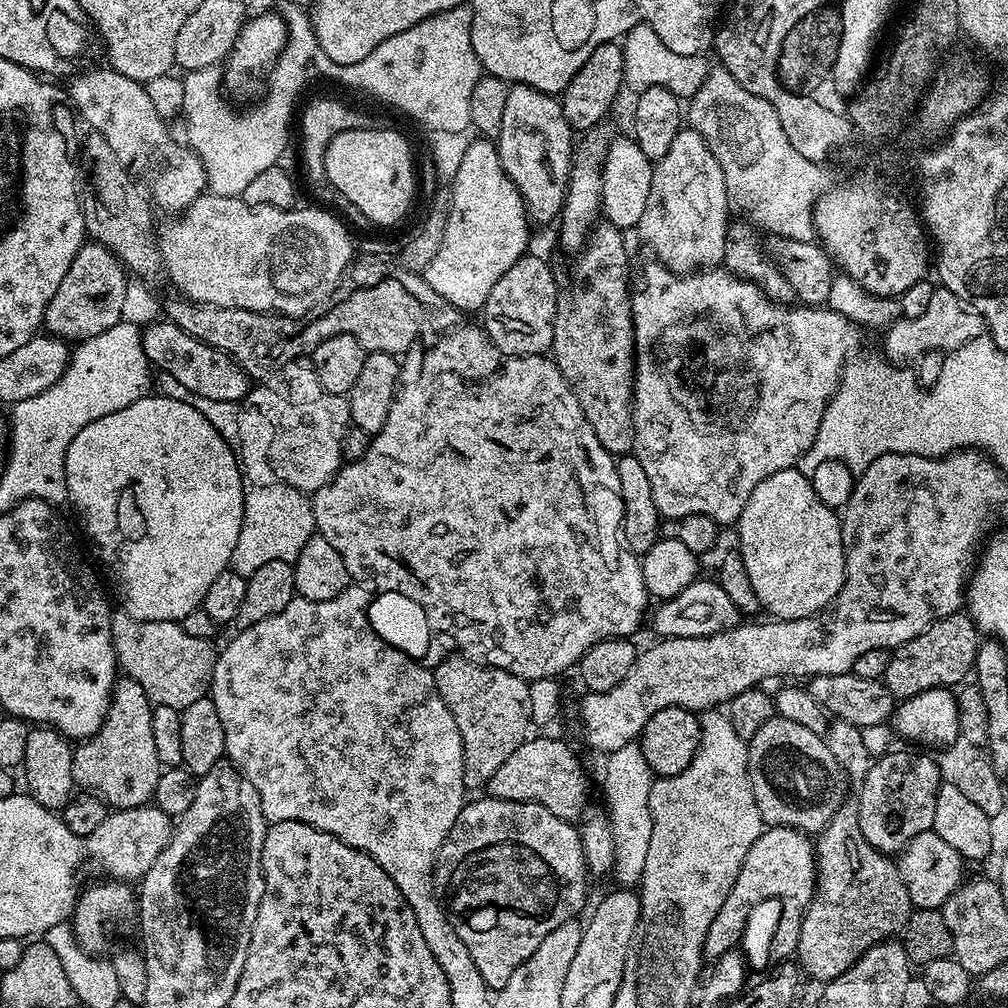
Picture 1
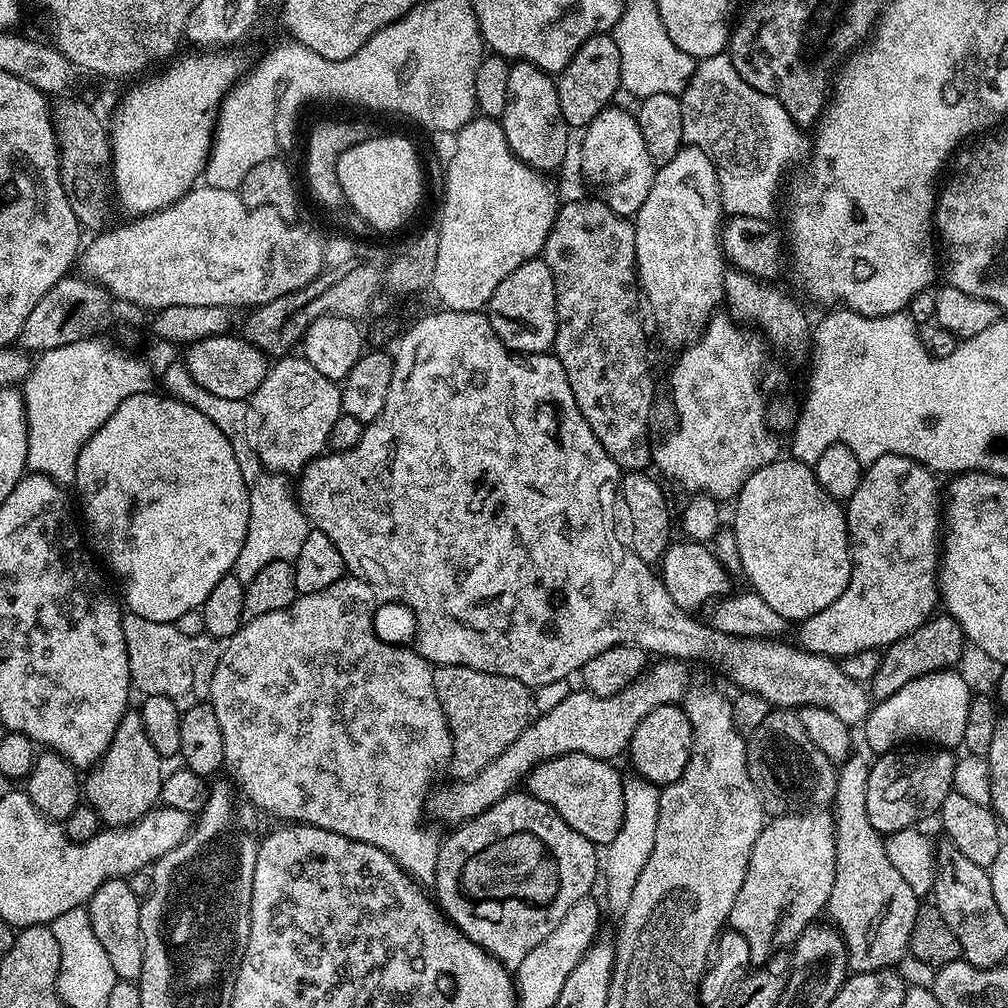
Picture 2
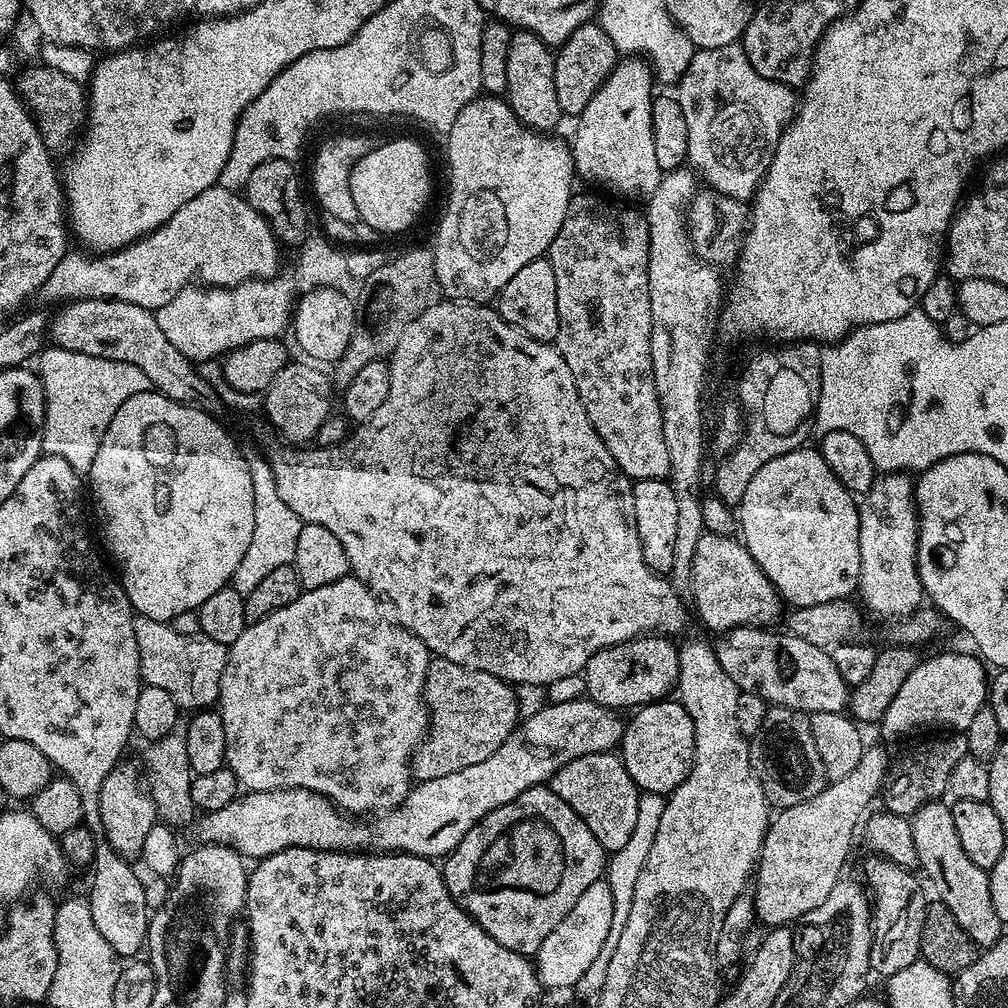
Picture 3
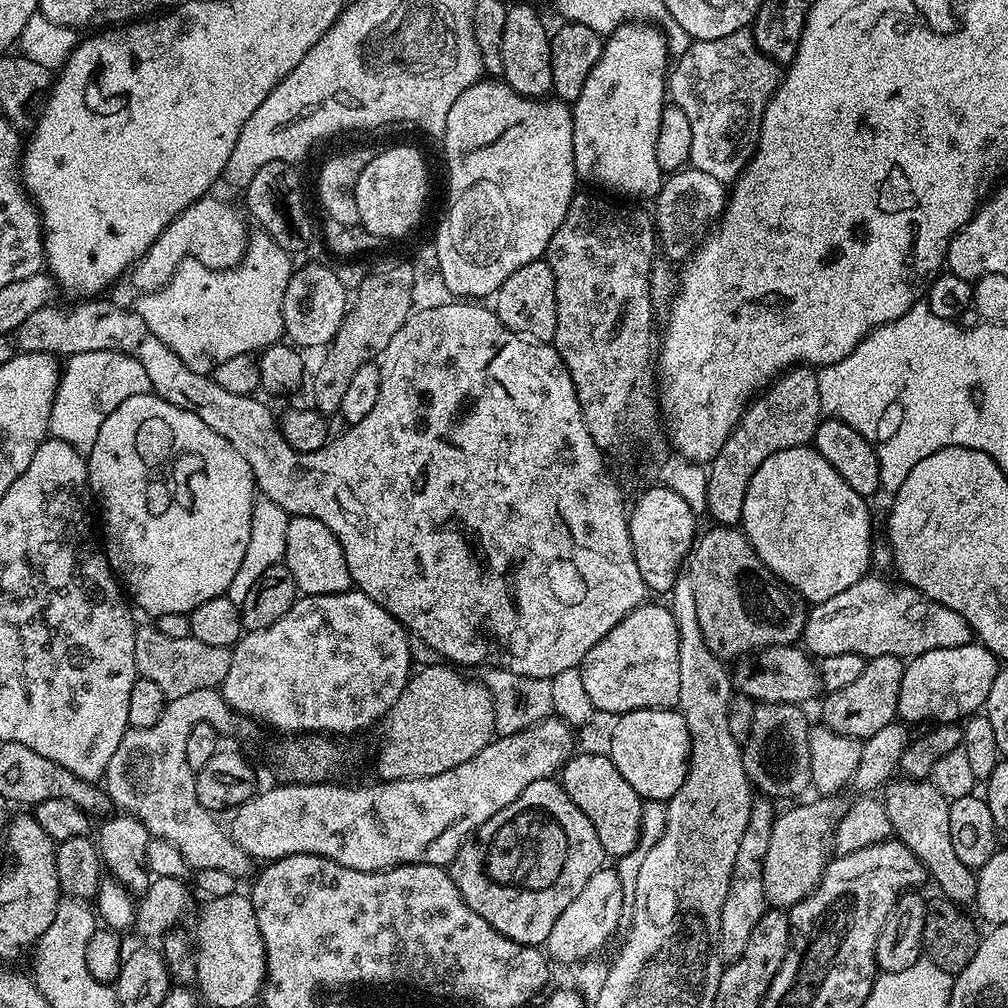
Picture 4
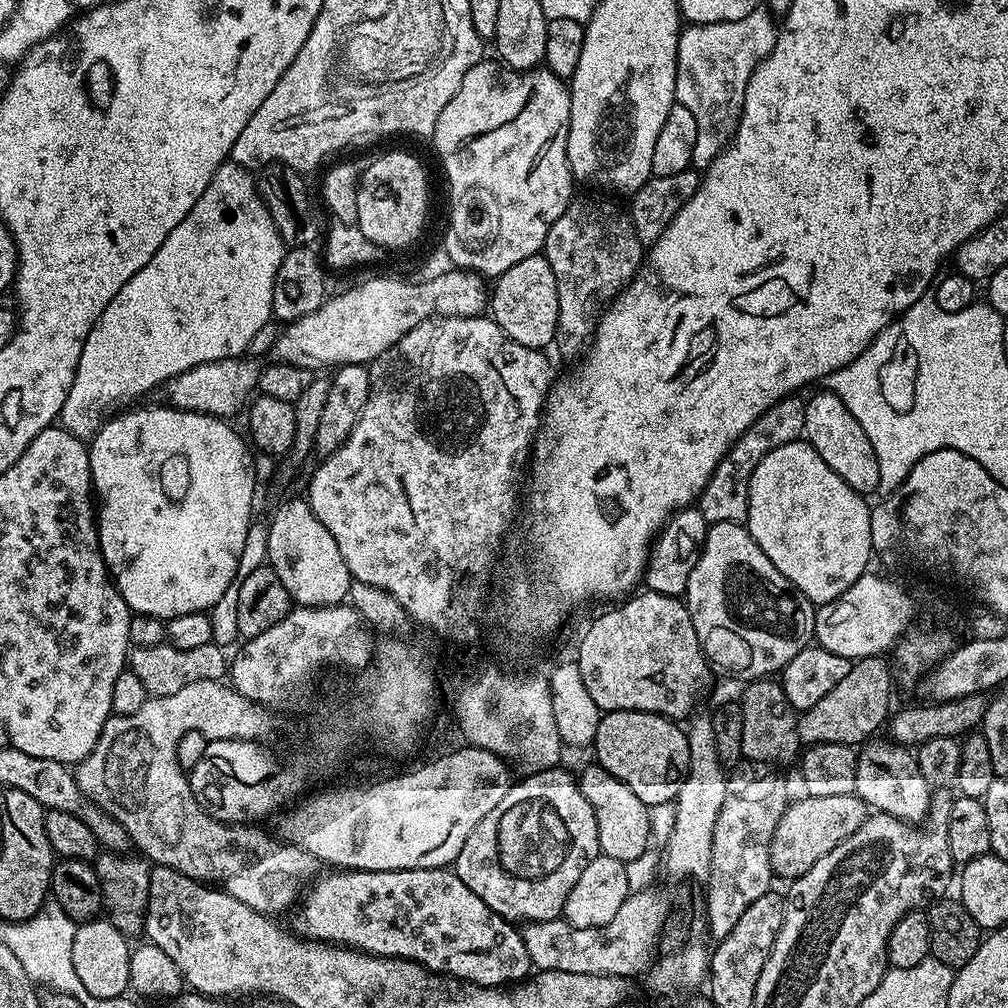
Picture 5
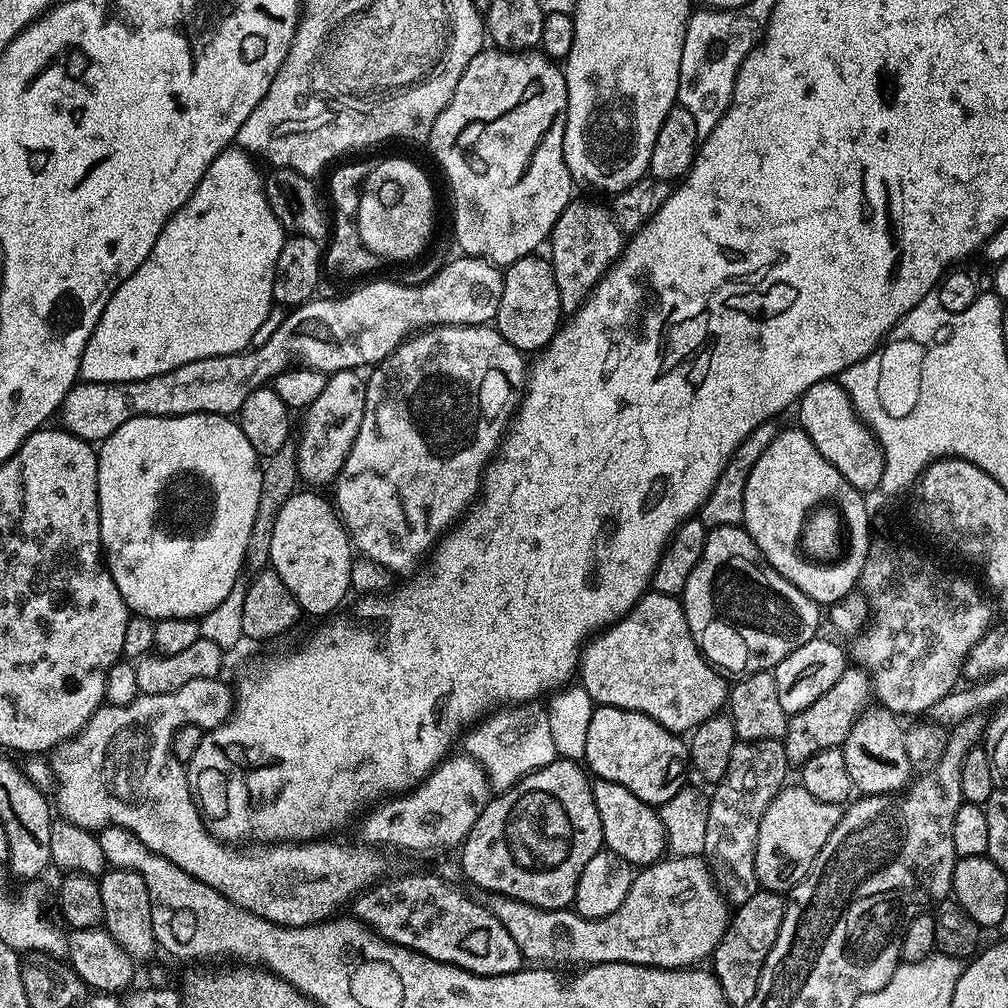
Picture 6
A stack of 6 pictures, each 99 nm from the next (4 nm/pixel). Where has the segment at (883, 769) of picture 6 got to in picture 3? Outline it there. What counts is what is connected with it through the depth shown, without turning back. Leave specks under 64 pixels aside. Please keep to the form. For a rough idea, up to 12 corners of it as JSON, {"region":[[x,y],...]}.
{"region":[[952,809],[910,817],[915,863],[977,949],[1002,935],[989,873],[966,858]]}

